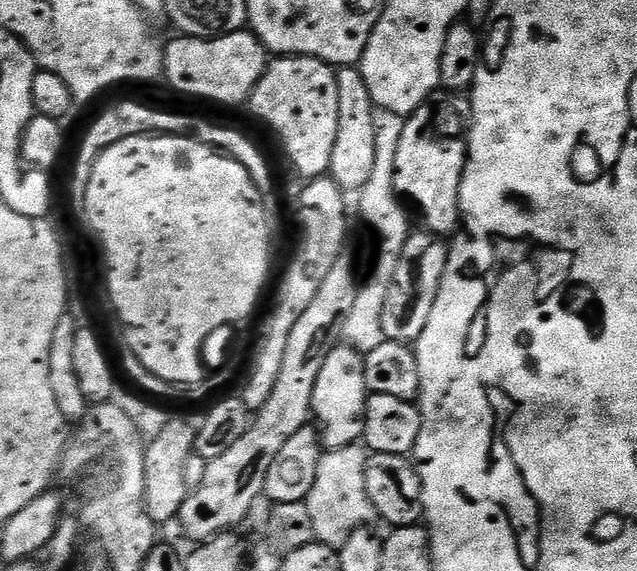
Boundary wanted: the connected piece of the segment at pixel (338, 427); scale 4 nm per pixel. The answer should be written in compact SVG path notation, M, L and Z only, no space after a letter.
M336 344L326 356L313 390L311 413L322 431L322 446L325 451L355 446L363 439L364 409L368 403L368 396L364 354L352 345Z

